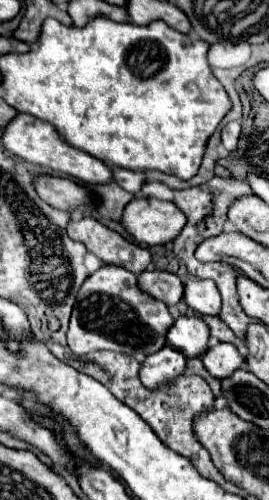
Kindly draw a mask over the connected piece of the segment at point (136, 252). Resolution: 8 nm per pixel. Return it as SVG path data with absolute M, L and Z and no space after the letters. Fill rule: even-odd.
M86 216L82 220L70 220L66 232L72 240L82 242L90 252L94 252L106 264L118 264L126 270L140 274L150 264L150 252L142 246L134 246L124 240L118 232L106 228L96 218Z

